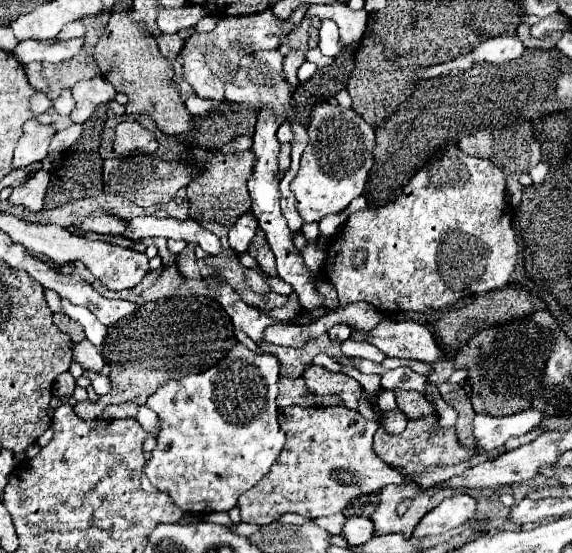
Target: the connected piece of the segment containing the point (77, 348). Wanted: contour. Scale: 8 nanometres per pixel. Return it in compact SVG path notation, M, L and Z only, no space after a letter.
M88 339L80 343L72 343L70 349L72 349L72 361L76 361L82 369L98 373L104 367L104 357Z

